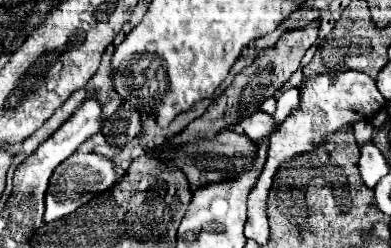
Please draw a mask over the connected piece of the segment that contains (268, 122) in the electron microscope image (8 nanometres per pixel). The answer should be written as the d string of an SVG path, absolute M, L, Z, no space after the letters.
M261 110L259 112L253 112L247 120L243 120L243 122L237 124L237 132L245 134L251 140L263 140L269 134L273 134L275 128L277 128L275 126L275 120L269 114L261 112Z

